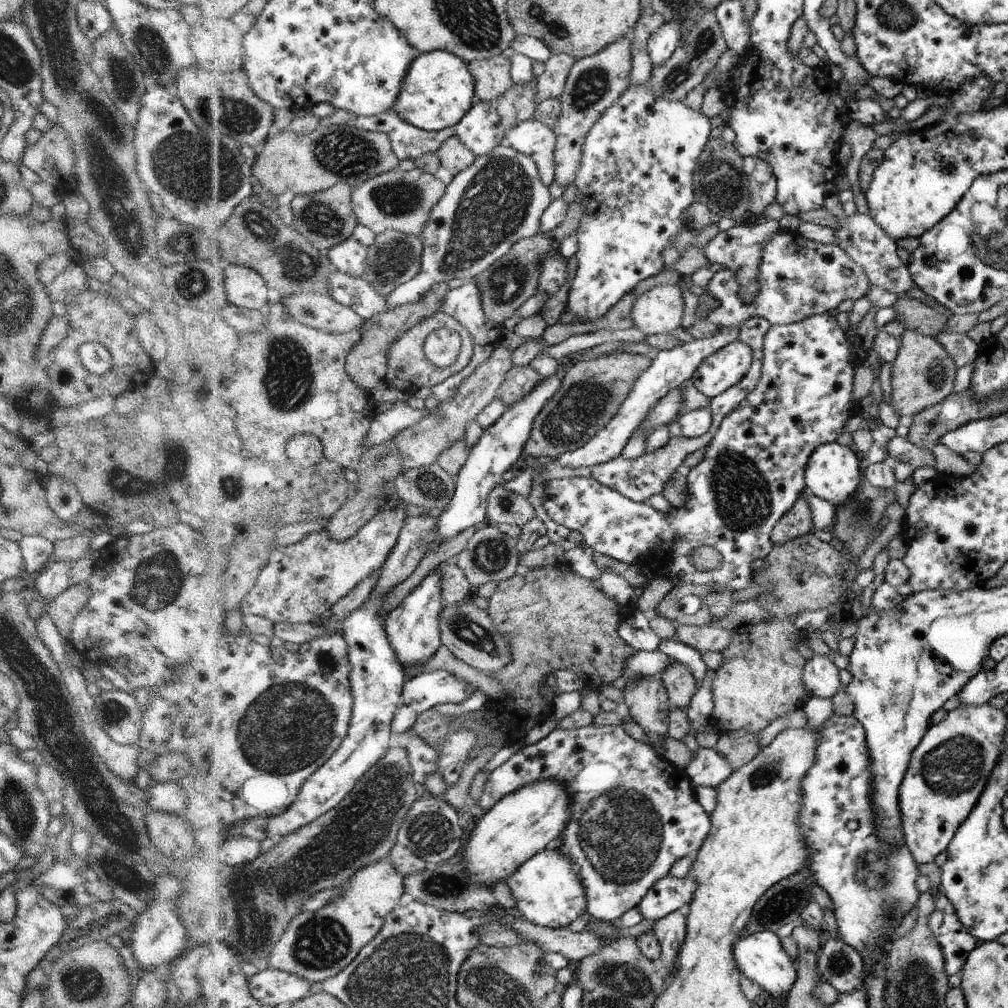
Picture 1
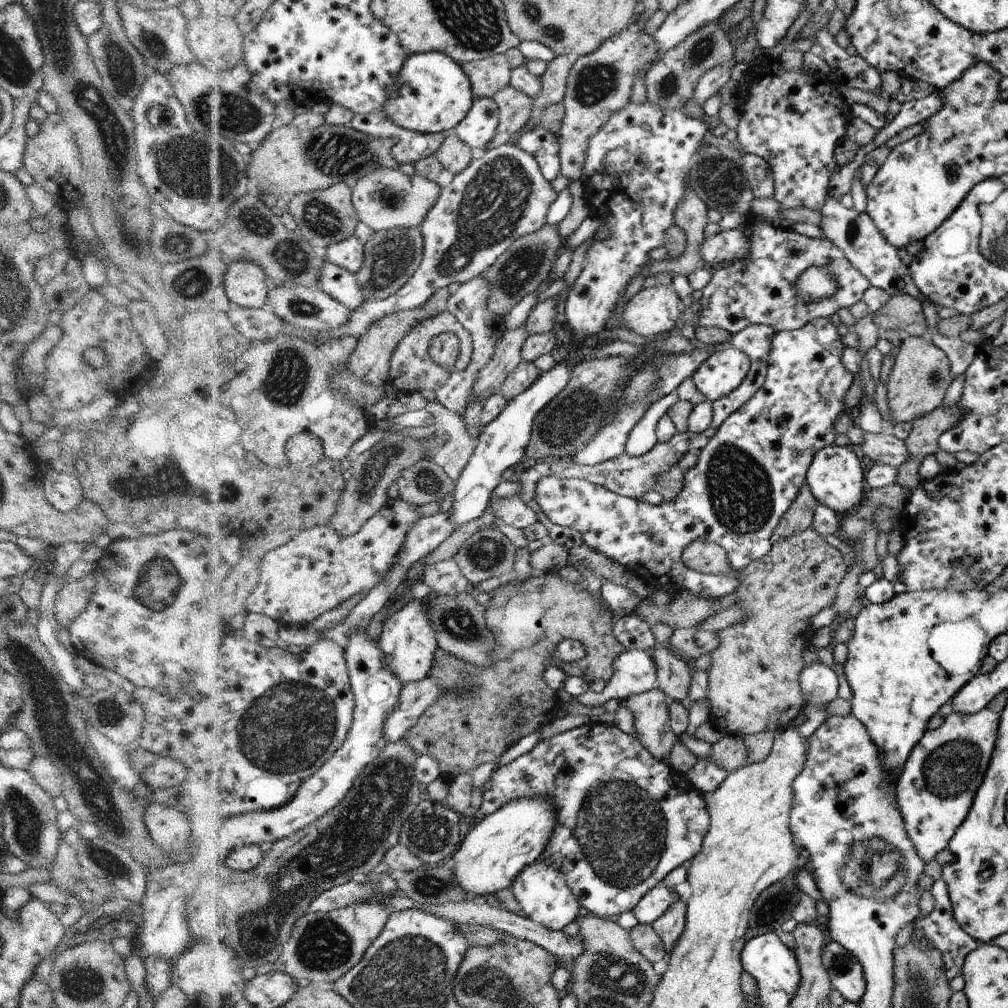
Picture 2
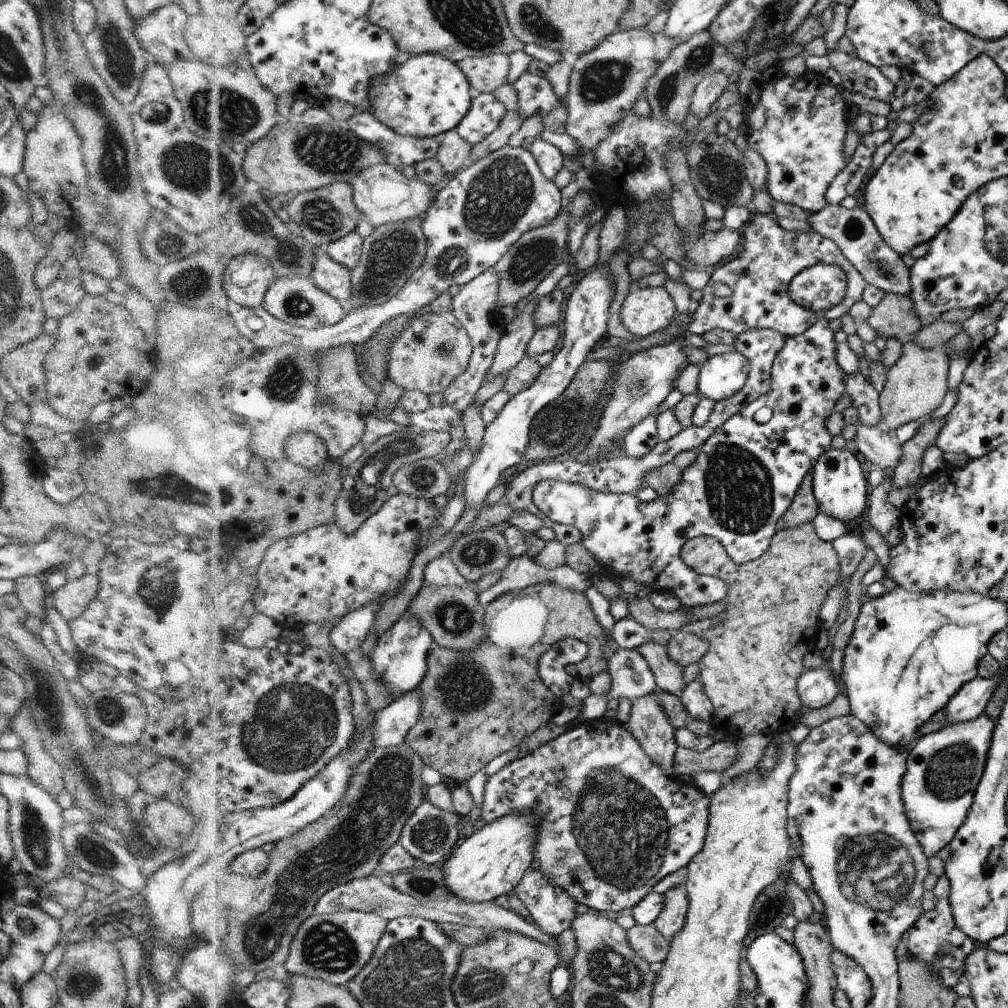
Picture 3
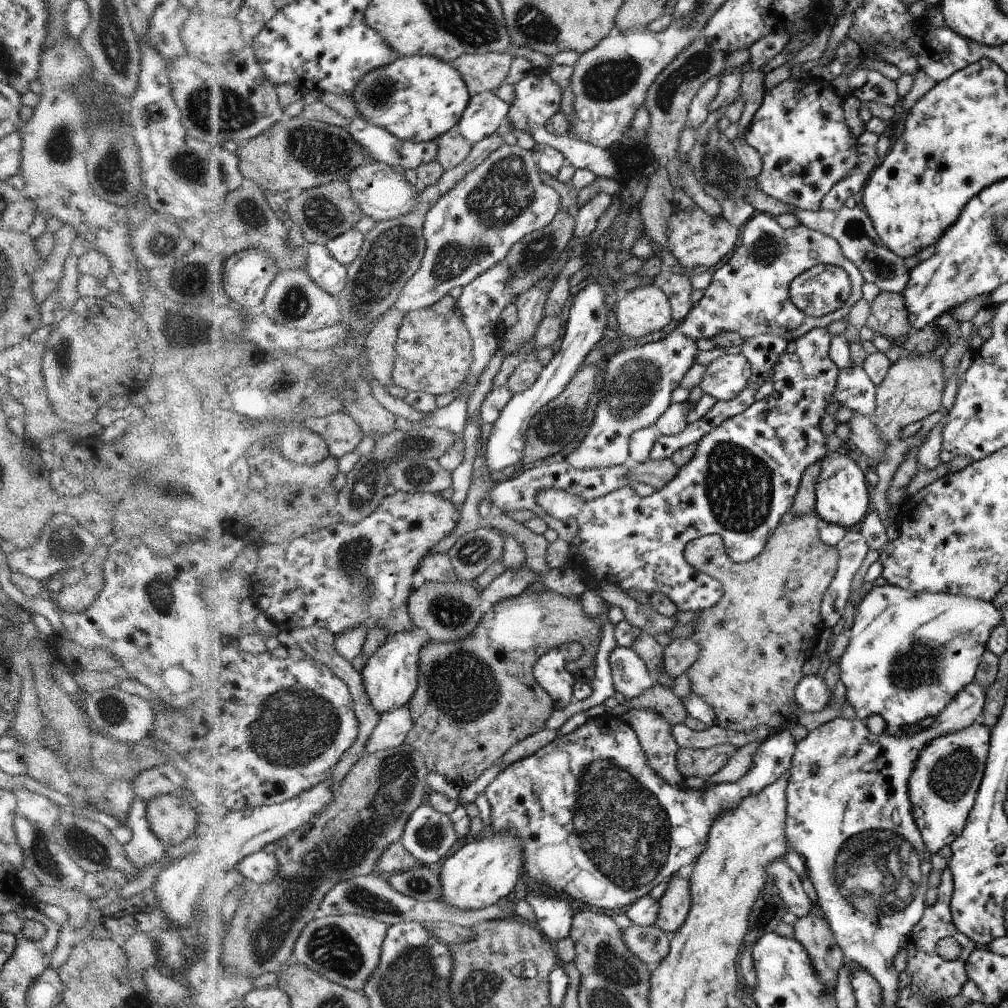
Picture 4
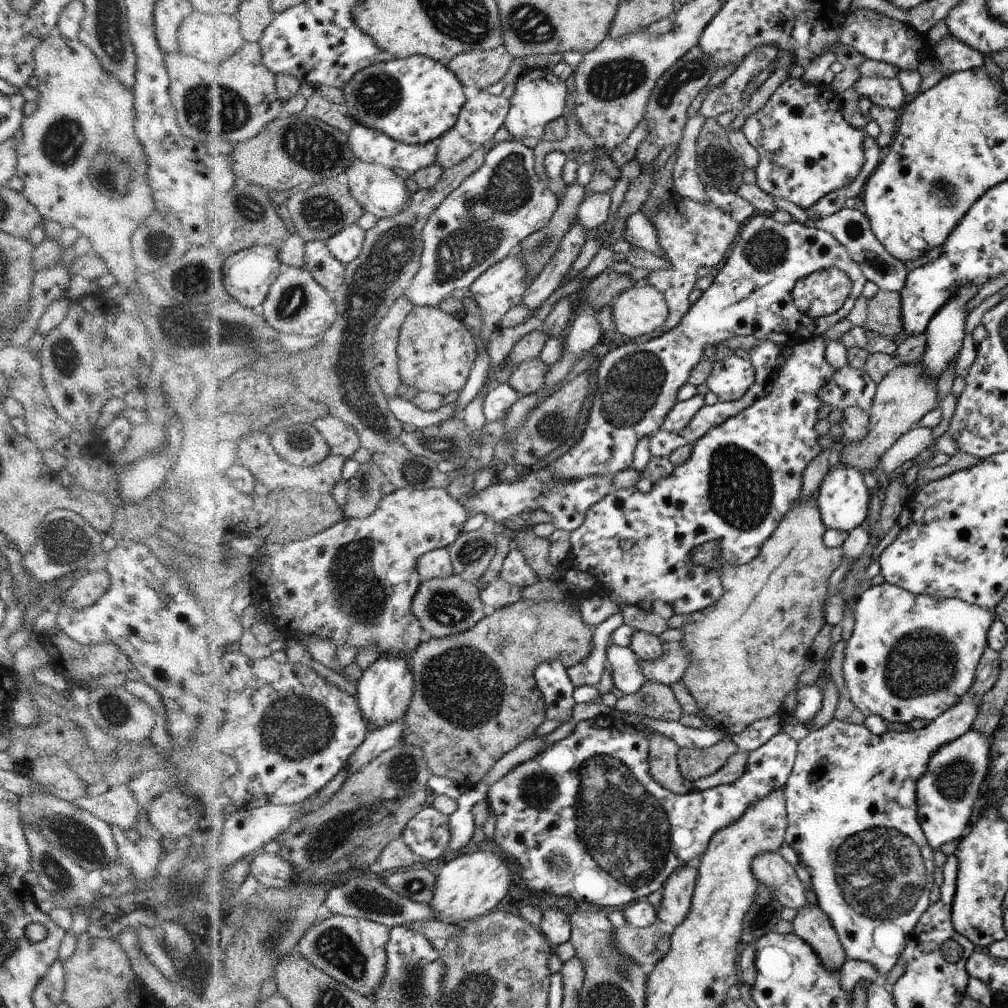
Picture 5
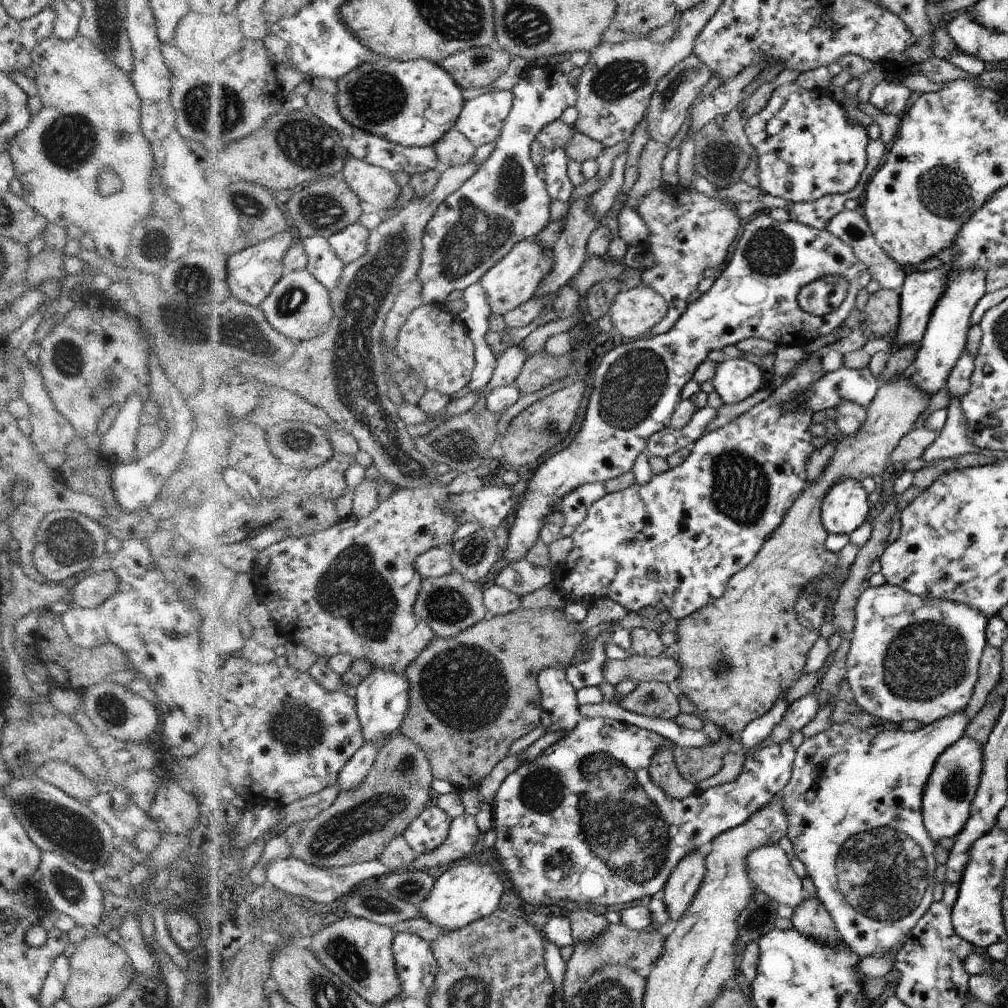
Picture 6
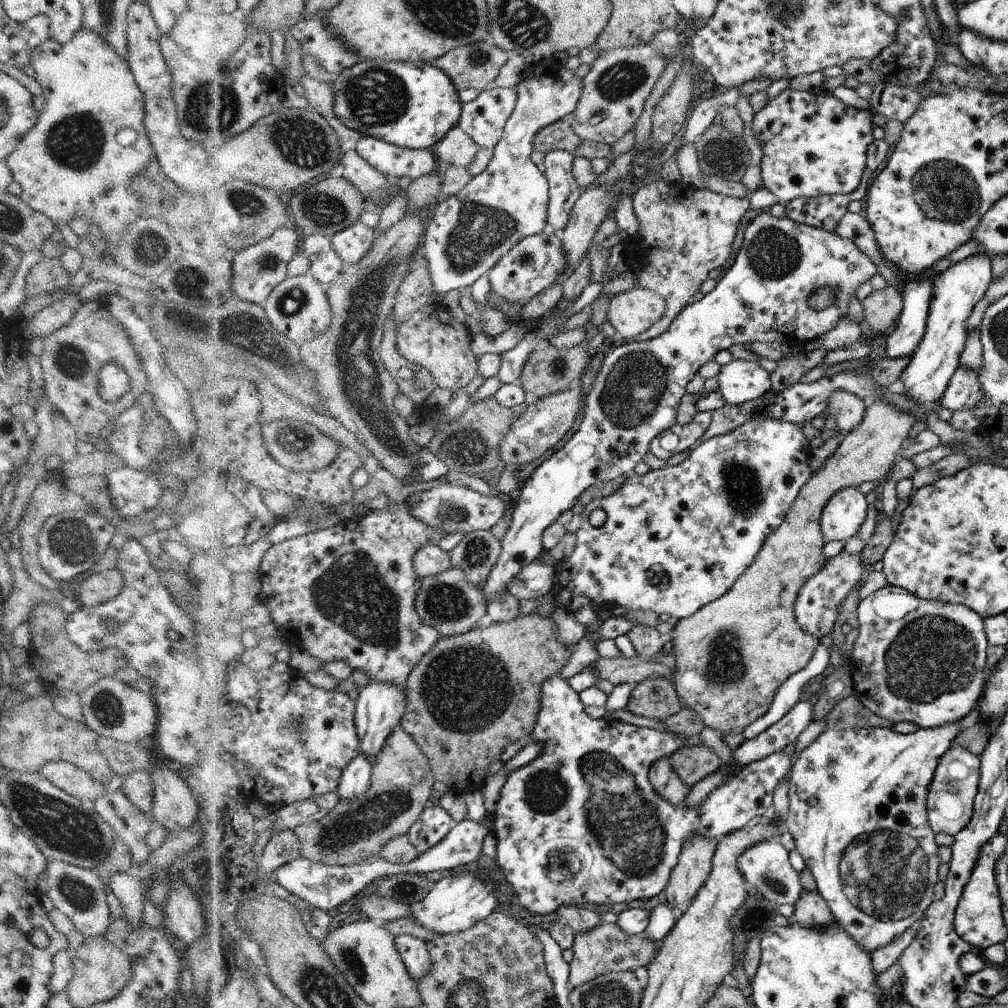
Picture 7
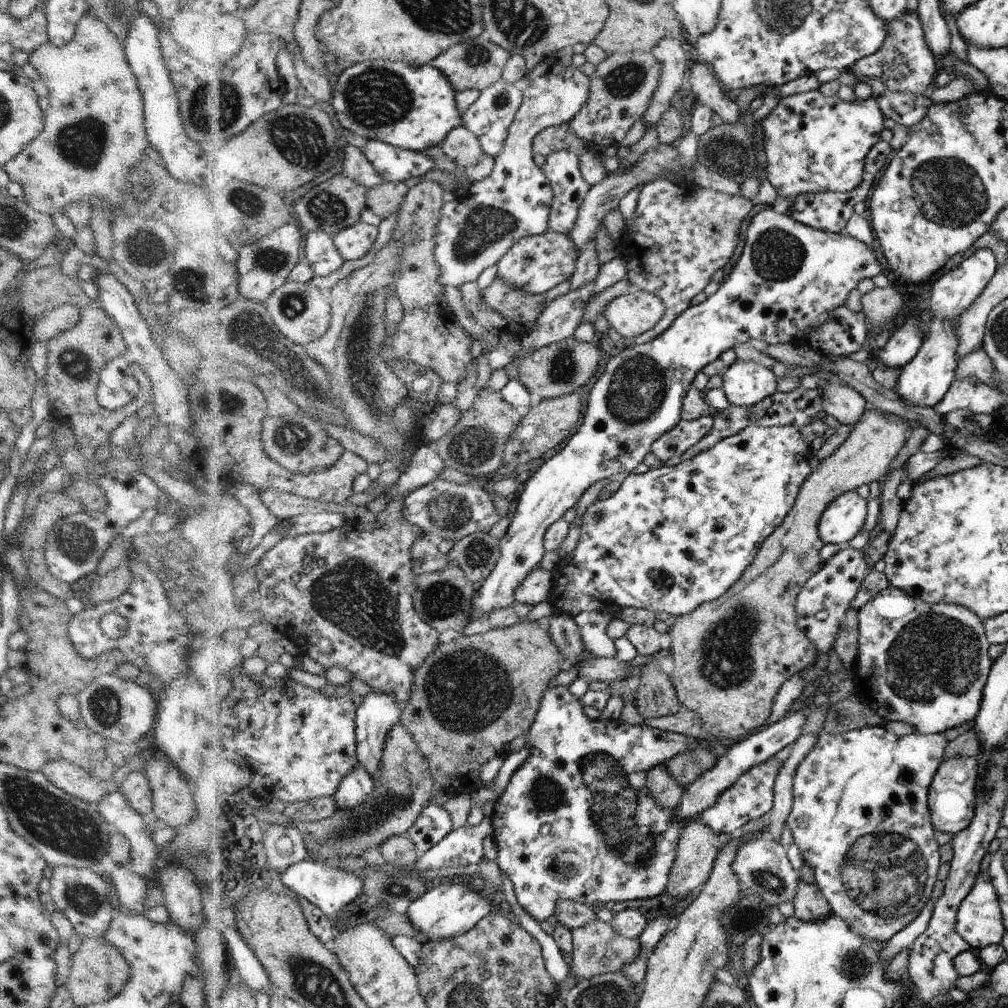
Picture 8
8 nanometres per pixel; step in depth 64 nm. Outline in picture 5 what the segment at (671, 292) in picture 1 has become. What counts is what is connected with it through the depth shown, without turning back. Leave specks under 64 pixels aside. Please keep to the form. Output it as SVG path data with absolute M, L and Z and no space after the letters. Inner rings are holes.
M652 285L621 292L611 306L613 324L622 336L638 338L663 326L669 317L665 295Z

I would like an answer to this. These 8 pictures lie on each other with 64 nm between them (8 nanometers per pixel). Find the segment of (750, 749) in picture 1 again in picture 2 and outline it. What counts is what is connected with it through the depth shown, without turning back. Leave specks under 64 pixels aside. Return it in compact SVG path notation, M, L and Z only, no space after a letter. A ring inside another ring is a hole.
M723 735L718 742L712 744L708 760L725 767L731 773L746 765L748 750L742 742L742 737Z

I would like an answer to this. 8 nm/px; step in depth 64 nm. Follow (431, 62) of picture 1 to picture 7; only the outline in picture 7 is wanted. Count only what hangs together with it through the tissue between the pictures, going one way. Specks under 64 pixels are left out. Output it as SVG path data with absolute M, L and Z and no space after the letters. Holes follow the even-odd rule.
M368 59L362 60L357 66L347 69L342 75L340 75L337 81L334 83L333 90L336 94L336 111L338 117L349 127L359 131L361 134L369 135L378 139L384 139L387 142L396 144L400 147L408 149L432 149L436 147L442 140L446 139L446 136L458 126L460 121L460 110L463 110L462 104L460 104L460 98L458 98L457 84L453 82L453 79L444 71L441 67L435 66L434 63L426 63L423 61L384 61L381 59Z

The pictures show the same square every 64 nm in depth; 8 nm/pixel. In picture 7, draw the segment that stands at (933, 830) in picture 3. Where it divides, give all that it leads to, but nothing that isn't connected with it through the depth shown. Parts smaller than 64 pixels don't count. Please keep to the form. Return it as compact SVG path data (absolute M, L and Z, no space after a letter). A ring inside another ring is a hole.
M953 745L940 759L934 772L933 784L927 791L927 820L937 834L955 836L961 833L973 818L973 806L981 779L980 756L964 746Z

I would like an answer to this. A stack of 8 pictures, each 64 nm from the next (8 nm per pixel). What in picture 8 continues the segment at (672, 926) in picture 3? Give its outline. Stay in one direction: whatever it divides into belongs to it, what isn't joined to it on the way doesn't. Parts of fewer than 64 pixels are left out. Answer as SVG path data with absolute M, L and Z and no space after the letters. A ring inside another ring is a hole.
M699 818L686 824L677 845L677 859L673 863L672 873L669 875L669 885L665 891L674 898L686 898L698 886L705 884L709 880L715 859L723 842L724 838L712 832Z

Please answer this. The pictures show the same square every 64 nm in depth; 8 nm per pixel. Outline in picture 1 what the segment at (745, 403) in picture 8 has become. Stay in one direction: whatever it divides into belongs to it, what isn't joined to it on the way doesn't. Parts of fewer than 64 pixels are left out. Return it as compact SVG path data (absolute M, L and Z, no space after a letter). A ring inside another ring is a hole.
M736 339L701 362L690 380L702 394L714 398L737 385L749 373L752 362L753 350Z

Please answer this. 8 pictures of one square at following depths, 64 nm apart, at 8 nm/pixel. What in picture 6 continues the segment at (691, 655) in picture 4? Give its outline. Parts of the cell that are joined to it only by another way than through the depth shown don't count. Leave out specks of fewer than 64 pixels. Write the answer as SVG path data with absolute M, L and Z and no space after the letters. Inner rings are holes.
M633 654L626 660L607 659L603 665L603 675L606 681L616 686L622 680L632 680L638 684L642 681L660 681L675 685L680 676L680 662L677 656L672 658L647 657Z

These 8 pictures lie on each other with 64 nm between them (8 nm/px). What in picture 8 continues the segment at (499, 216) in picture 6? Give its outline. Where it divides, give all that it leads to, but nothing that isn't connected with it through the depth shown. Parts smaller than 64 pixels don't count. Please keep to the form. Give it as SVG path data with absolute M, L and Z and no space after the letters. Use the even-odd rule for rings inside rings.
M555 56L546 59L541 66L531 73L530 84L523 92L522 106L510 126L508 138L500 156L494 158L492 174L480 182L471 182L466 190L457 193L443 206L441 222L437 225L437 259L444 287L462 287L465 283L477 282L487 269L494 267L522 238L546 233L549 229L551 206L554 202L552 184L548 176L532 160L532 138L542 130L563 123L570 123L572 118L583 108L589 96L589 78L580 69L572 65L562 66Z

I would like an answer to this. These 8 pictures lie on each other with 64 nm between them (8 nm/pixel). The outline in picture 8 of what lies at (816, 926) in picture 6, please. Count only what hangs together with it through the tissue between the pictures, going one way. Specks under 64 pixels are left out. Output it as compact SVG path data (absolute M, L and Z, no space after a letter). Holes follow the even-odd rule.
M799 881L796 895L792 900L795 918L801 922L822 921L833 914L828 900L816 884Z

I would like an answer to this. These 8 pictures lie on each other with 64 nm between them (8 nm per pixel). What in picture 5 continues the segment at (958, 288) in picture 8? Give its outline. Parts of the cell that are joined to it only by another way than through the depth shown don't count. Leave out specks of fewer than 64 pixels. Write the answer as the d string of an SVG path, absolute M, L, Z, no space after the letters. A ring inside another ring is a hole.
M974 284L962 286L962 289L956 290L954 297L950 298L950 301L946 302L945 306L930 319L929 326L924 333L924 336L926 336L926 350L924 350L924 356L920 358L920 364L924 366L926 376L940 378L947 366L954 362L954 358L962 350L966 319L969 315L968 312L970 312L966 304L974 298L980 288L980 286L974 286Z

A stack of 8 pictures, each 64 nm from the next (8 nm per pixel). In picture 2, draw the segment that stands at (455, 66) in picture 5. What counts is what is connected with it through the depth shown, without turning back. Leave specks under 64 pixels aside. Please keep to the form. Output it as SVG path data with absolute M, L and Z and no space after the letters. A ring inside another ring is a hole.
M504 54L462 63L461 66L472 80L473 91L478 98L491 98L498 90L505 89L510 84L510 62Z

